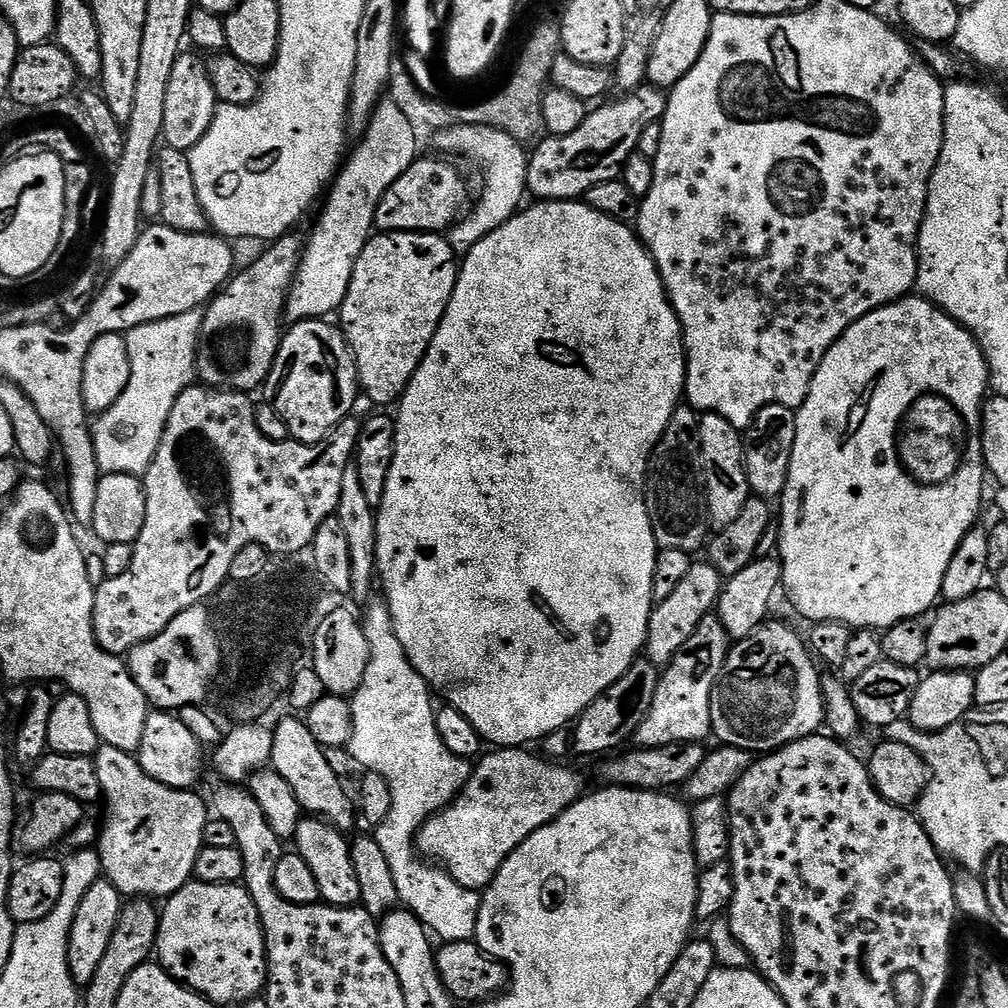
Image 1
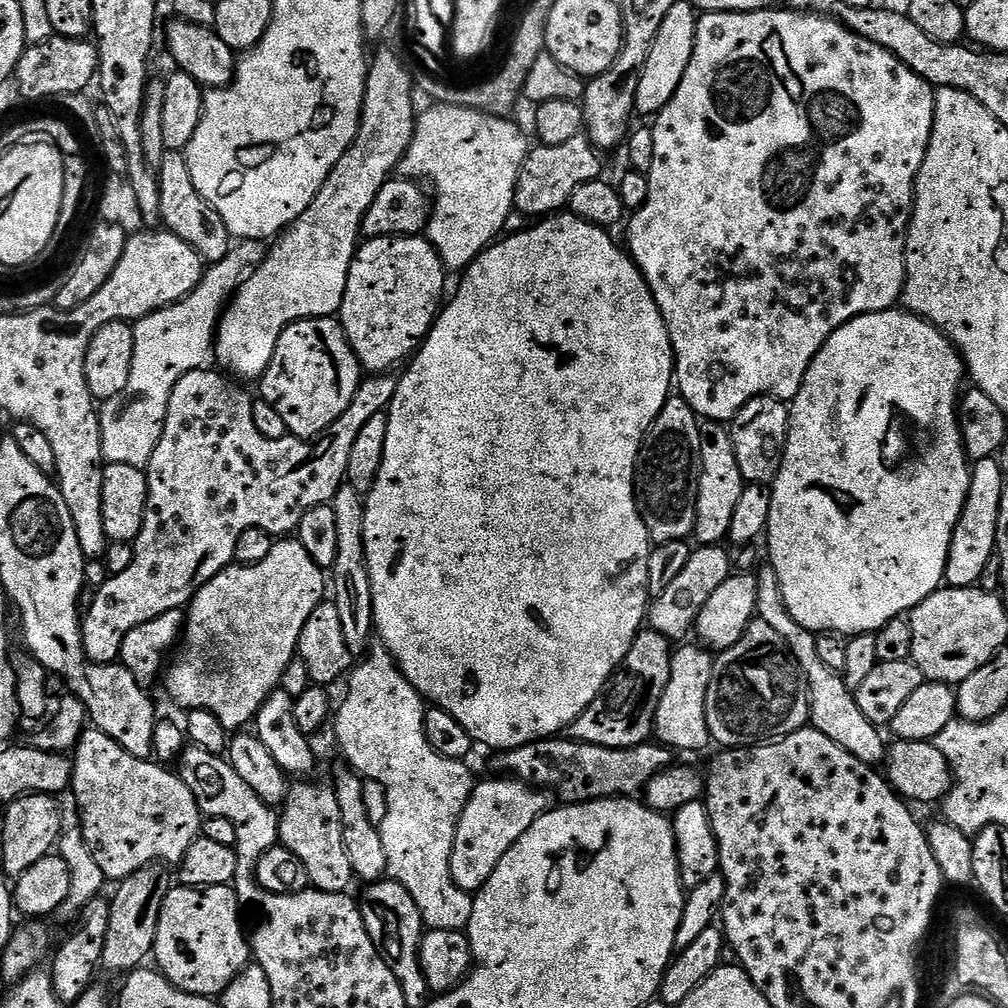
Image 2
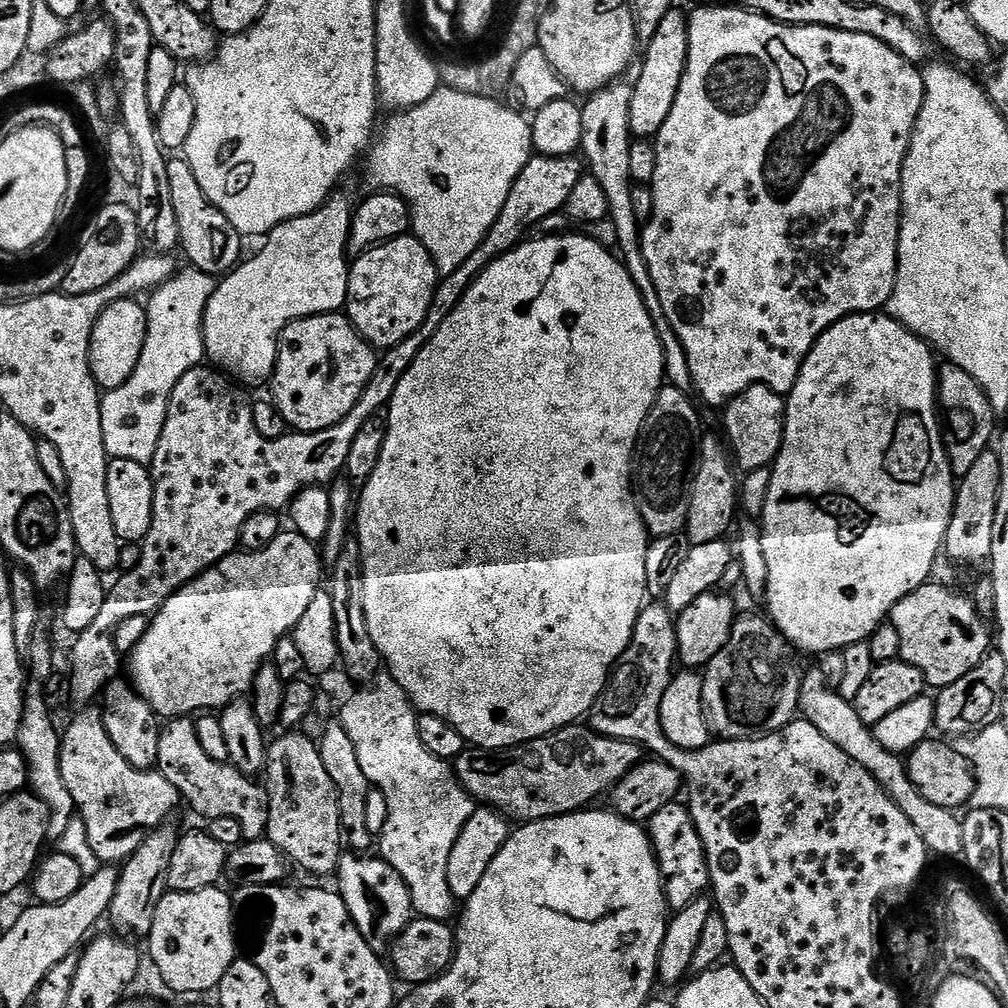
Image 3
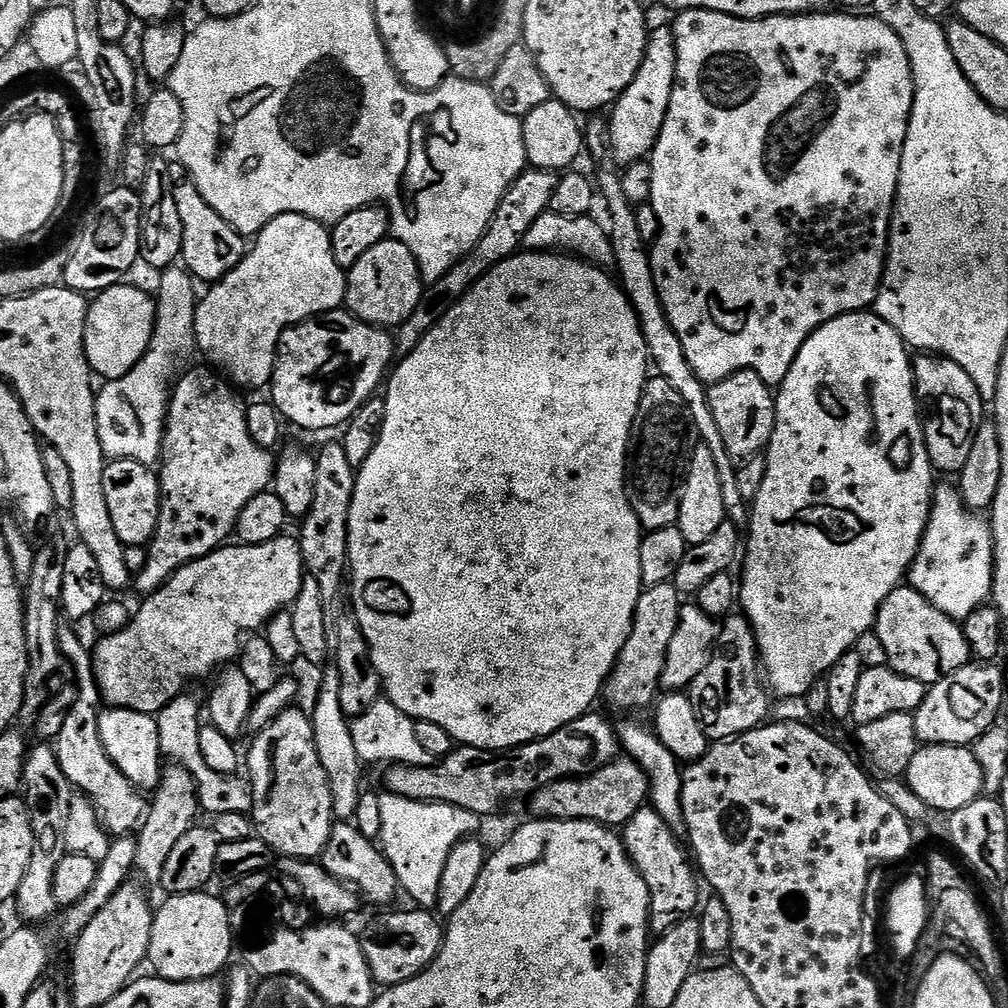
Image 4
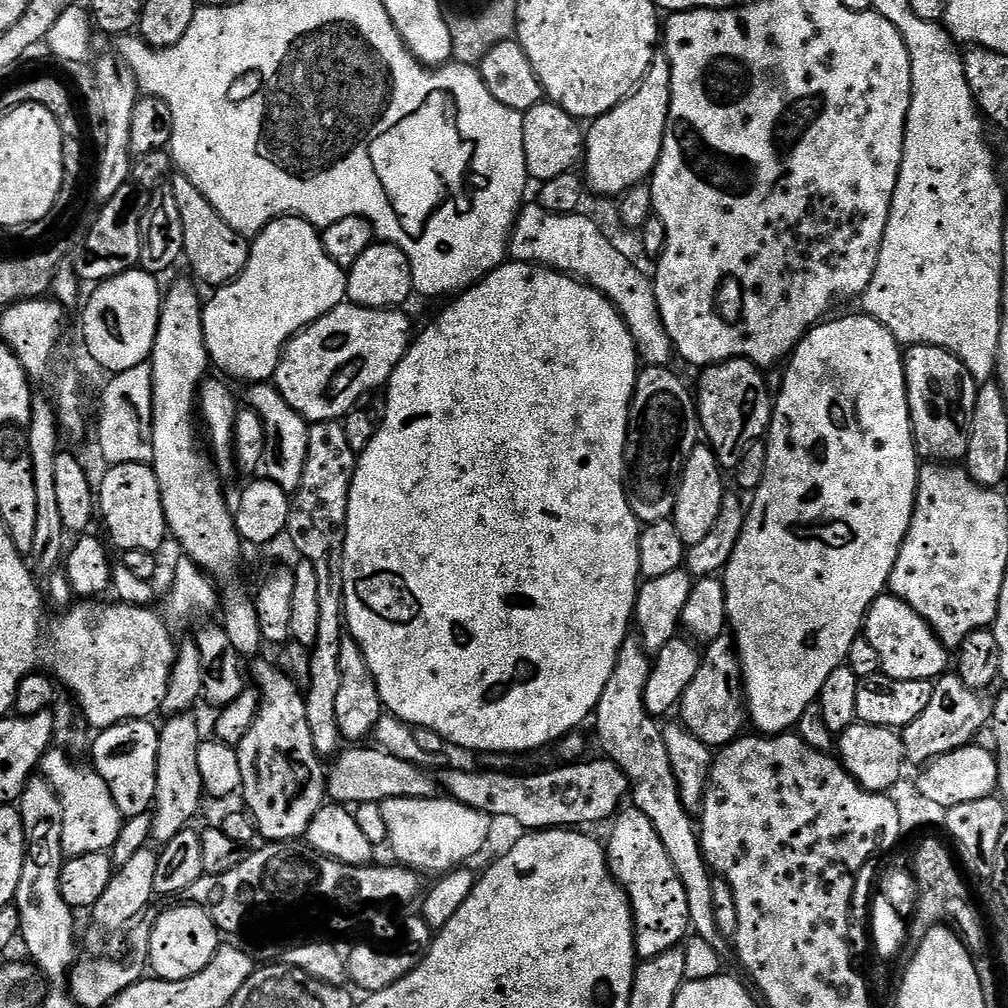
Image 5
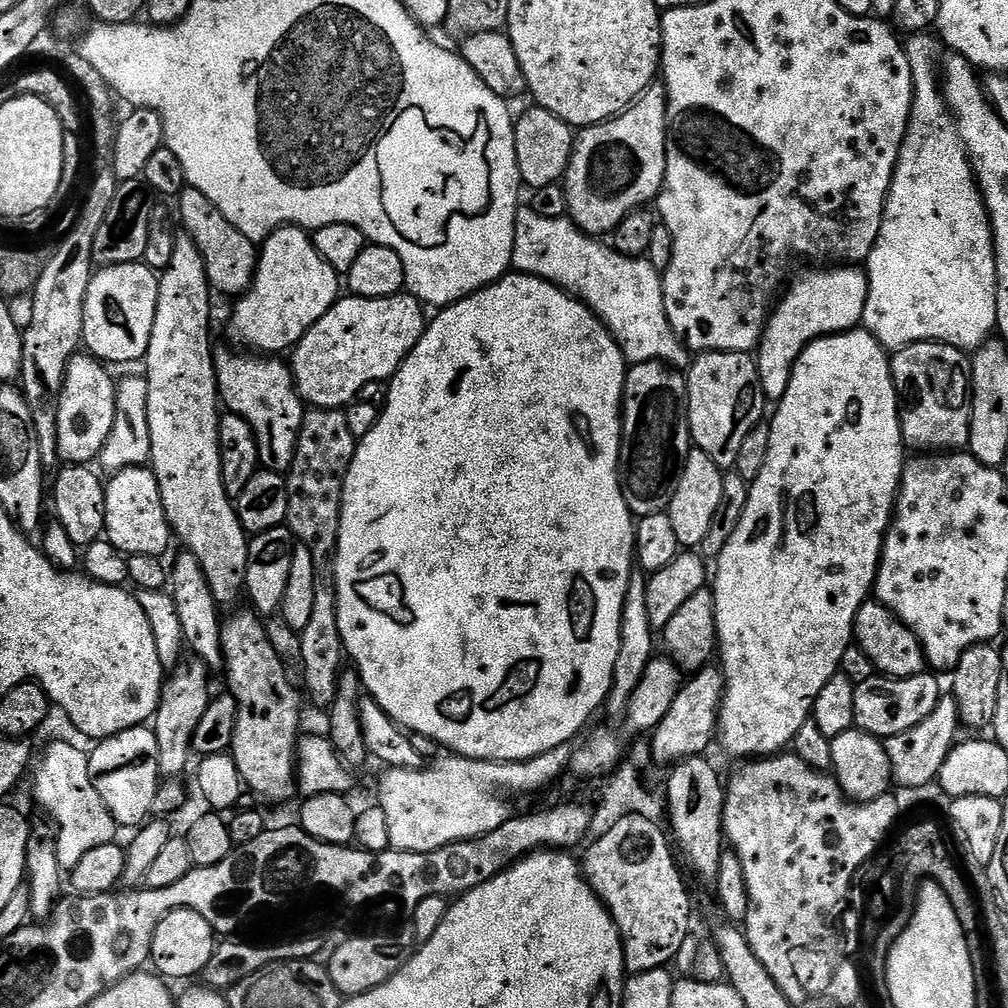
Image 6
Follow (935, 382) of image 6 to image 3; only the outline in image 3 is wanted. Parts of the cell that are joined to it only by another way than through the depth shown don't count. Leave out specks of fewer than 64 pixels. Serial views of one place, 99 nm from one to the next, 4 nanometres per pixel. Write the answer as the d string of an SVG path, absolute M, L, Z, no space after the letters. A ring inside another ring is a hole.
M947 362L941 363L938 368L936 399L938 412L942 417L944 449L953 476L959 478L970 471L970 466L974 466L974 462L978 462L984 452L989 451L998 432L998 417L978 382L974 382L974 378L966 374L966 370Z

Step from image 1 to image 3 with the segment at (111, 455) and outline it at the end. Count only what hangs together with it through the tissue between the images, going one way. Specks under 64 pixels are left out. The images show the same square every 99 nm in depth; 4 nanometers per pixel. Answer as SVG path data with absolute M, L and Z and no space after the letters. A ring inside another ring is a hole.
M184 266L147 297L148 329L146 342L142 346L142 358L138 358L138 366L134 366L134 374L130 374L130 378L126 378L122 386L107 389L100 402L102 438L111 459L151 465L154 450L158 450L158 442L162 438L162 426L166 422L166 410L170 406L170 394L174 394L174 386L178 386L182 374L201 367L205 363L204 311L214 294L217 283L217 277L197 268Z

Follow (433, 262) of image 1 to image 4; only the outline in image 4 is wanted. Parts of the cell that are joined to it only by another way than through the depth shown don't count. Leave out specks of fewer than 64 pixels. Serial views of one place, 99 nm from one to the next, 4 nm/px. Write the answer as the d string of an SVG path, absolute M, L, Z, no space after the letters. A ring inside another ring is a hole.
M395 238L378 242L378 246L366 250L366 254L362 254L362 258L347 269L346 279L347 311L362 322L385 330L399 328L406 318L410 318L410 314L414 314L426 287L418 262L414 254L410 254L410 246Z

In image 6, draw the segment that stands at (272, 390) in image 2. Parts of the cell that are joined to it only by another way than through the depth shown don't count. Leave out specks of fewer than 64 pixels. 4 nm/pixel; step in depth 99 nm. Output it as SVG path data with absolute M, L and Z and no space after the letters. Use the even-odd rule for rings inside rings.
M348 294L337 299L291 353L296 393L312 408L347 409L363 393L363 388L379 380L391 381L396 375L401 362L422 338L426 327L424 312L425 305L411 294L373 300Z

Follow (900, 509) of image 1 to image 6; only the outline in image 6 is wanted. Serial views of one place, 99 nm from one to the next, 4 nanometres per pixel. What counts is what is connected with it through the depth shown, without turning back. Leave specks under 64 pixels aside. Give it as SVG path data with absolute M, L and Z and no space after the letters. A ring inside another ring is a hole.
M863 327L854 328L851 332L840 332L837 336L823 336L822 339L815 340L813 344L808 344L803 354L796 359L796 364L792 367L792 377L786 386L786 394L778 401L775 408L776 413L772 417L770 416L772 429L770 430L770 454L766 454L766 466L762 466L762 474L758 474L758 478L751 481L748 497L746 498L746 510L742 510L742 522L738 522L738 530L734 530L734 534L730 534L730 542L726 542L722 554L715 561L714 583L711 585L714 610L716 611L718 664L724 674L724 700L720 703L718 744L721 744L732 756L744 756L740 758L763 758L783 753L791 745L794 734L798 734L798 730L802 730L802 726L811 717L814 698L818 698L822 686L826 686L826 682L830 682L830 678L840 672L842 654L846 654L848 645L853 643L854 640L852 627L854 626L856 612L862 607L865 600L869 599L876 582L876 571L880 565L880 555L884 549L884 535L888 533L888 526L892 522L892 514L896 511L896 494L900 491L900 476L904 473L906 463L906 455L904 456L906 445L900 429L900 402L896 399L896 387L892 381L892 362L886 349L869 332L864 331Z

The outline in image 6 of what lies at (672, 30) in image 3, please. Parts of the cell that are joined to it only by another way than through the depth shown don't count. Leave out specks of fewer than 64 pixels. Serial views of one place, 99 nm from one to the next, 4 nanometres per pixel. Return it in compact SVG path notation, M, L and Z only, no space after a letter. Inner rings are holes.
M653 82L646 91L641 94L634 101L634 103L621 112L620 115L607 120L604 124L595 124L589 128L583 129L575 137L572 146L572 157L568 163L568 168L564 171L563 185L564 193L566 194L566 206L568 207L568 219L572 220L578 227L580 227L587 236L594 236L597 238L607 237L609 234L616 231L618 225L622 222L622 218L626 218L626 214L630 214L636 208L642 208L652 203L659 197L660 188L664 185L664 175L666 174L666 134L668 133L668 94L664 90L663 83Z

